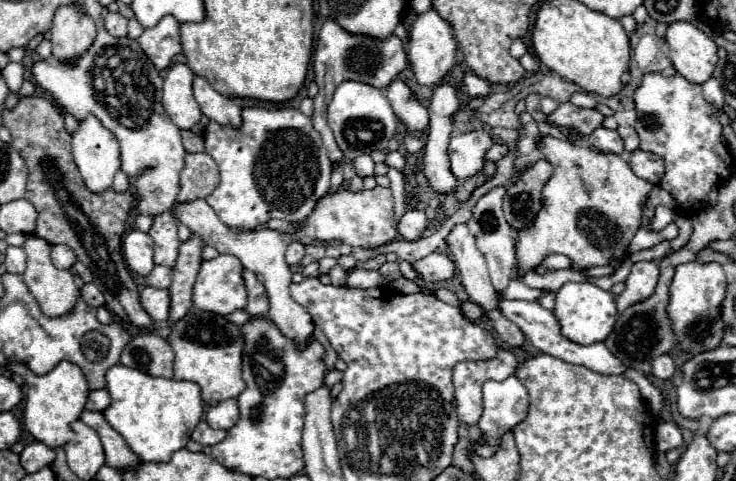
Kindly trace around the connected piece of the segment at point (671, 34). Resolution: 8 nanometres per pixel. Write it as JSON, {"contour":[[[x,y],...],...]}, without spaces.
{"contour":[[[687,21],[673,23],[667,27],[665,43],[675,71],[687,81],[703,85],[713,77],[713,69],[719,61],[717,45],[701,29]]]}

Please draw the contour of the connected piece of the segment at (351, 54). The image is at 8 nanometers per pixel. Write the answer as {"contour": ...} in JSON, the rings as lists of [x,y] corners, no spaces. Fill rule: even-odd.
{"contour":[[[327,19],[323,23],[312,58],[314,80],[319,85],[319,95],[313,99],[313,103],[315,103],[313,127],[321,133],[321,139],[323,139],[323,145],[327,149],[333,169],[337,169],[345,163],[343,151],[339,149],[339,145],[335,145],[335,137],[327,125],[327,103],[329,103],[333,91],[337,89],[337,85],[343,81],[359,81],[359,83],[367,83],[377,89],[385,89],[407,65],[409,65],[407,53],[403,49],[403,41],[399,37],[391,35],[389,39],[375,43],[375,39],[365,39],[361,35],[347,33],[341,25],[337,25],[331,19]]]}

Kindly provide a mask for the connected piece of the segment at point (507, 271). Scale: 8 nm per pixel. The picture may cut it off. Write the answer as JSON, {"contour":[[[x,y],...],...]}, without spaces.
{"contour":[[[497,187],[493,191],[489,191],[487,195],[483,195],[477,201],[477,205],[473,209],[473,217],[467,225],[477,239],[477,249],[483,253],[483,257],[487,261],[487,269],[489,269],[493,287],[505,291],[509,281],[515,277],[515,235],[517,235],[517,231],[511,229],[511,225],[507,225],[507,221],[503,217],[503,209],[501,209],[503,195],[505,195],[505,187]]]}

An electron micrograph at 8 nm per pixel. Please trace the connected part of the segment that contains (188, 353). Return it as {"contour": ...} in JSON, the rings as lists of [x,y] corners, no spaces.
{"contour":[[[189,311],[181,321],[171,323],[171,335],[167,341],[175,351],[175,379],[195,381],[201,387],[207,405],[237,397],[245,389],[241,375],[243,333],[239,333],[239,325],[215,313]]]}

